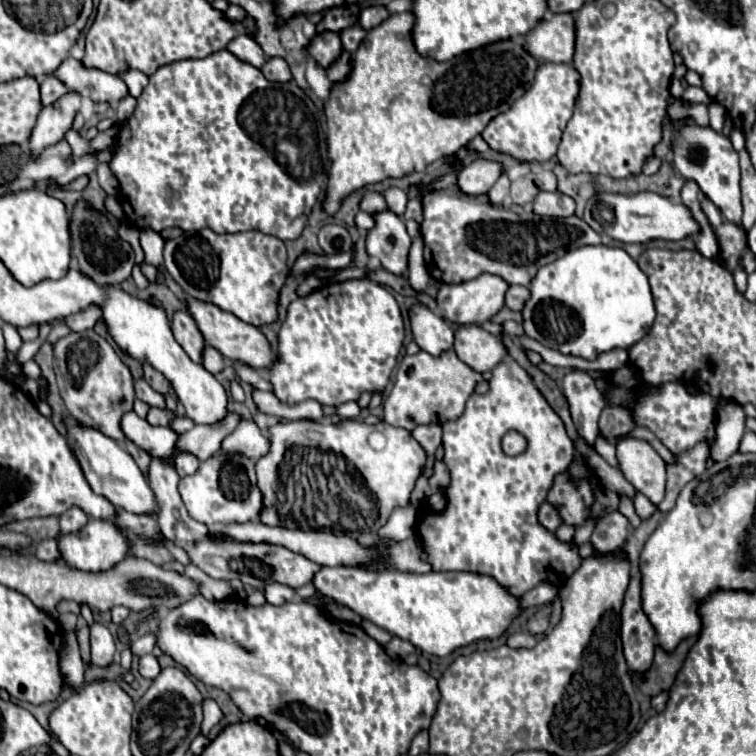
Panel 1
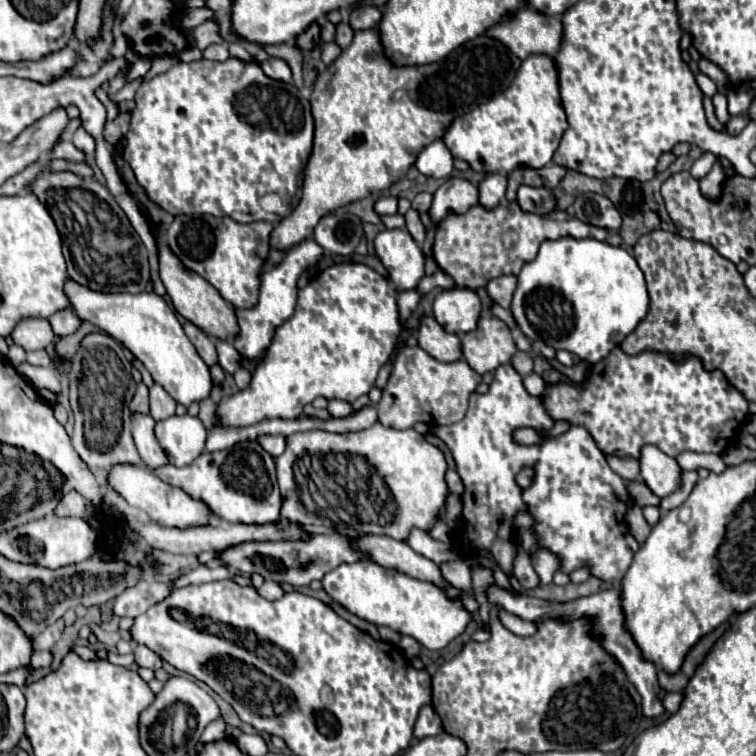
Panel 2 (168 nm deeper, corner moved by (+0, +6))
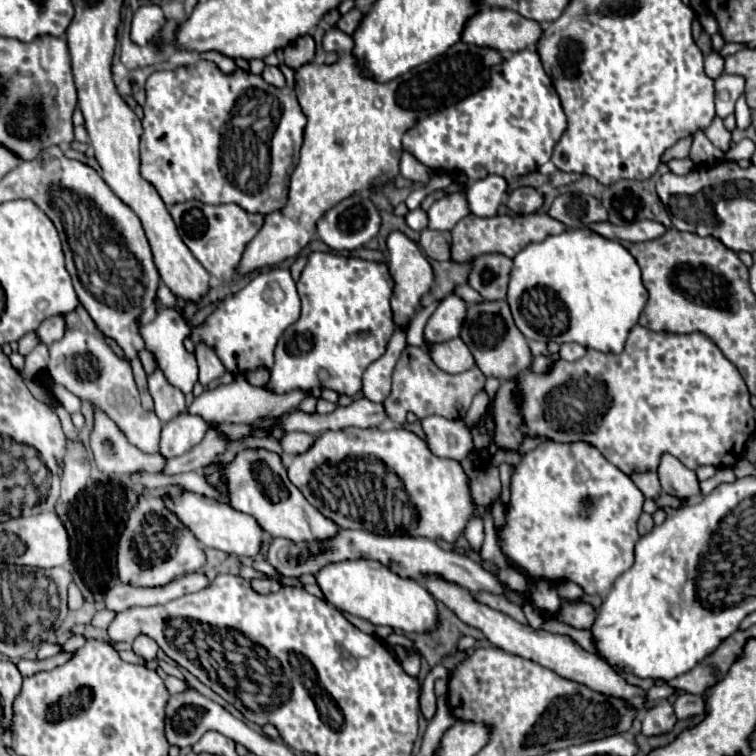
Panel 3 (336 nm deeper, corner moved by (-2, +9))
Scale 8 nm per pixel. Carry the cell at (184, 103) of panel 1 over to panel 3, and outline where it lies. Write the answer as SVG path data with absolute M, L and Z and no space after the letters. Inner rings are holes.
M198 60L188 68L154 72L146 80L142 128L140 174L158 190L168 208L188 200L200 200L204 204L238 204L246 212L266 216L280 208L280 204L270 200L266 192L274 184L288 184L294 168L292 154L302 146L306 116L296 96L286 96L280 88L264 82L262 76L242 68L236 68L232 74L224 74L214 62Z

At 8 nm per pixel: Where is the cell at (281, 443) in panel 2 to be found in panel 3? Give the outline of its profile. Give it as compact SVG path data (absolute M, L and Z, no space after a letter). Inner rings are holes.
M286 432L278 440L284 454L302 454L304 450L308 450L308 446L312 446L312 442L314 442L314 436L304 432Z

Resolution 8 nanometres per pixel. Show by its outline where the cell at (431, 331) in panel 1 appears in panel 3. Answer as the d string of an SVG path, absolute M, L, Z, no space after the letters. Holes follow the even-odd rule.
M458 338L440 344L428 344L426 350L434 360L434 364L448 374L466 372L468 368L474 366L474 356L470 354L468 346Z

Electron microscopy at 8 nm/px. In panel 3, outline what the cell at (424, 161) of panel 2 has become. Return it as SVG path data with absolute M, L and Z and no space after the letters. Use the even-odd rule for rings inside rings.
M404 152L402 154L402 160L400 160L400 174L412 182L428 182L434 174L432 168L424 166L416 156L412 156L410 152Z

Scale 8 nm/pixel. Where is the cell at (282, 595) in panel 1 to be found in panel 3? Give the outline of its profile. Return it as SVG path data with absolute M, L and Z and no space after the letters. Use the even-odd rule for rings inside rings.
M252 580L250 582L252 584L252 588L258 592L258 594L270 594L270 592L276 592L278 588L280 588L280 584L278 582L274 582L274 580Z

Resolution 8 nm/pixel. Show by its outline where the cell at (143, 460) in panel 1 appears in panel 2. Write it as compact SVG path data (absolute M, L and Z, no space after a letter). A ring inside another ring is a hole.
M144 383L136 385L136 393L130 401L132 413L148 413L148 387Z

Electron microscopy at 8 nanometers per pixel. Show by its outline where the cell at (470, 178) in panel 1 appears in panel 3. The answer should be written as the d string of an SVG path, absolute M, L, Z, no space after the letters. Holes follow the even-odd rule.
M450 192L436 200L428 210L428 228L432 230L452 230L464 216L470 214L470 206L464 192Z

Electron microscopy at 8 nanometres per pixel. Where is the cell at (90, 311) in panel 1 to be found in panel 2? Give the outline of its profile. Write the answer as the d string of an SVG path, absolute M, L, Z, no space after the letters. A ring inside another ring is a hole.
M58 311L54 313L50 319L50 325L52 325L52 331L56 337L66 337L66 335L72 335L78 327L80 327L80 317L74 315L72 311Z

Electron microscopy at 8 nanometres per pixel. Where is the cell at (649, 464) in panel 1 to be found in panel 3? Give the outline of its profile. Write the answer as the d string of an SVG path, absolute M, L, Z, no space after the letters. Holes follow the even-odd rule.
M662 454L660 464L658 464L658 478L662 484L662 492L666 494L672 494L676 498L700 496L700 488L698 488L694 470L688 470L672 454Z

